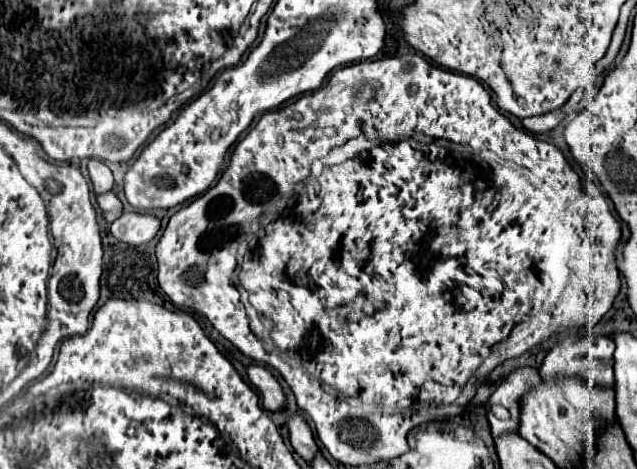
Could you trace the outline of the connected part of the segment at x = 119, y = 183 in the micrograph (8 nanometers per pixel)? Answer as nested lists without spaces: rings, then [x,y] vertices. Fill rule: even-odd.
[[[133,156],[131,159],[125,162],[111,163],[102,161],[102,163],[104,163],[104,165],[106,165],[110,171],[112,171],[112,177],[114,177],[114,185],[112,185],[112,189],[110,189],[110,191],[114,191],[118,195],[122,201],[124,212],[134,211],[134,208],[129,205],[123,191],[124,176],[128,169],[131,167],[134,160],[135,157]]]

